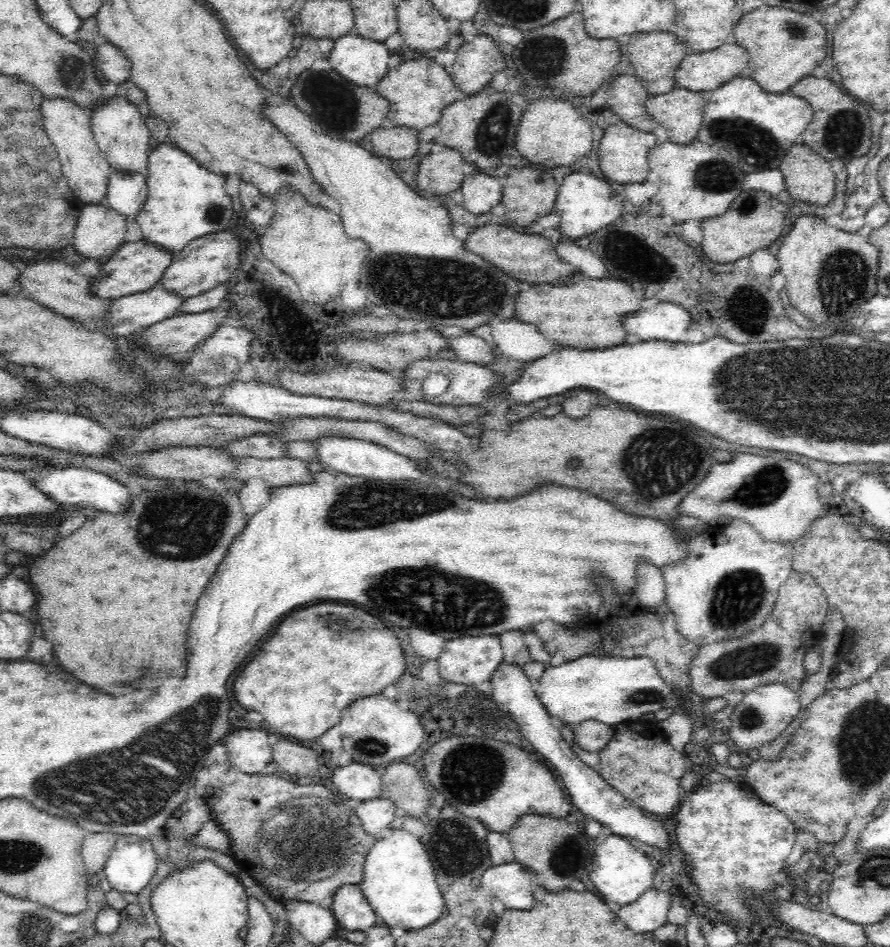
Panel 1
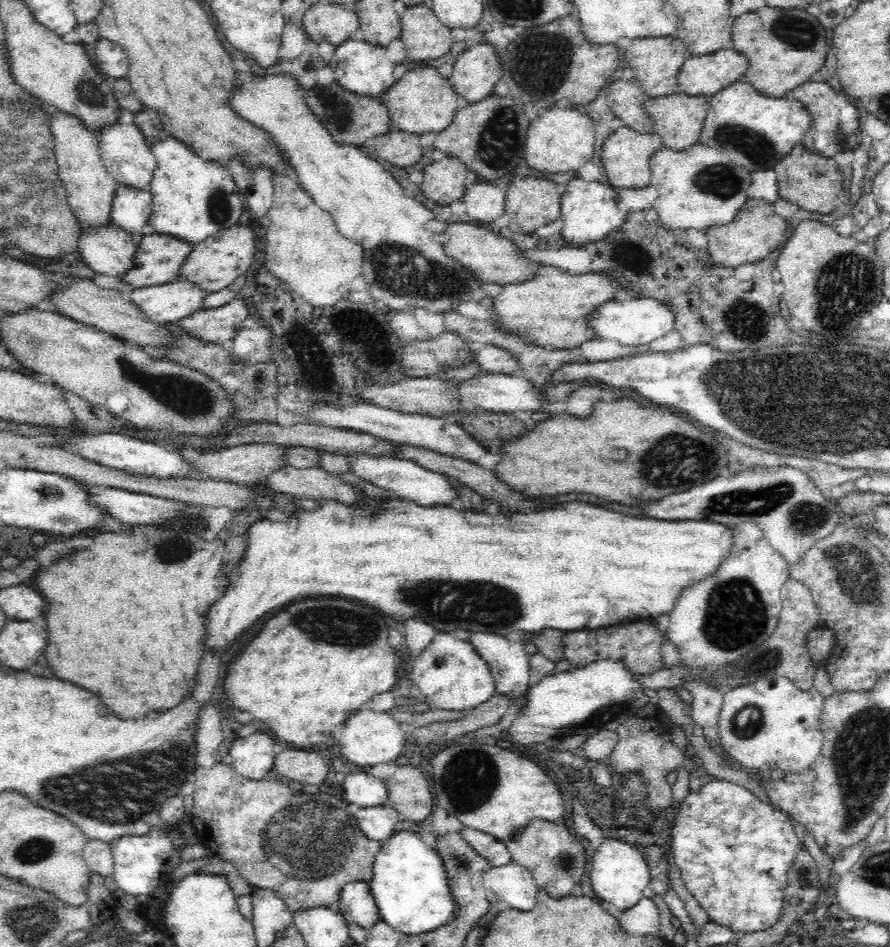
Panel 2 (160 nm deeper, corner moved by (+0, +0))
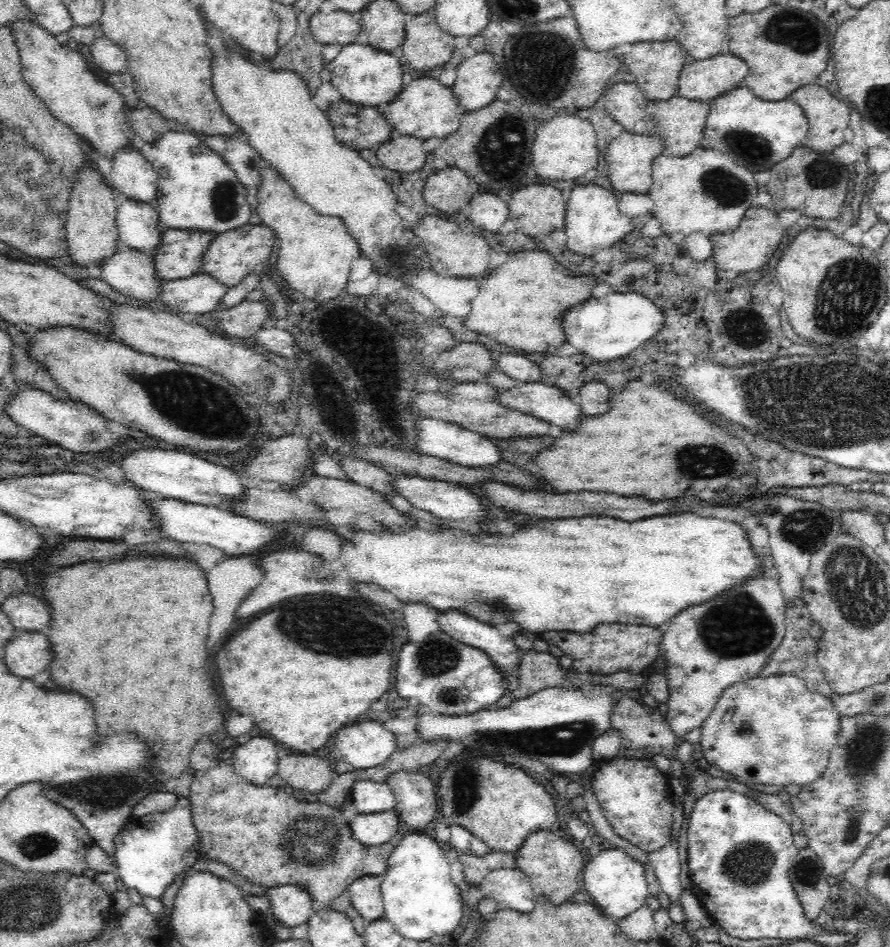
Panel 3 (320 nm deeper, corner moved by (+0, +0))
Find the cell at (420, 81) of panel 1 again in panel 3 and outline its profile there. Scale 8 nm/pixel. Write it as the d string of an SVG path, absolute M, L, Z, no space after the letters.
M423 77L414 79L409 86L402 88L385 110L384 117L389 122L391 130L397 130L401 135L428 138L446 138L455 133L464 114L462 106L453 93L453 89L442 85L438 78Z

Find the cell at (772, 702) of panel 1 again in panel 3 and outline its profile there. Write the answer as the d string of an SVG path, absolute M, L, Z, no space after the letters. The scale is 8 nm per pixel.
M772 675L764 677L754 677L742 682L733 684L721 692L719 699L717 700L716 707L712 710L712 713L704 720L704 723L700 726L701 738L700 745L702 745L702 754L707 760L709 766L714 766L718 770L732 775L734 779L738 779L741 783L756 783L764 786L780 786L788 787L791 785L797 785L801 788L812 782L816 782L824 772L826 772L827 764L829 763L829 754L832 752L834 746L838 742L838 734L840 734L840 720L841 715L836 711L831 699L822 696L821 694L812 692L805 682L794 675Z

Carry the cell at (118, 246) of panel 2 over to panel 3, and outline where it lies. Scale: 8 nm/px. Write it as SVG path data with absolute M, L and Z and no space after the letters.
M119 245L118 252L114 256L108 257L101 267L101 278L106 280L112 288L127 297L136 301L160 301L162 296L163 281L155 275L156 264L149 254L141 254L132 248Z

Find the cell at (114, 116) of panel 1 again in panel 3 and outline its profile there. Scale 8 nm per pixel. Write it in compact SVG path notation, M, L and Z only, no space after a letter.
M124 147L116 152L109 183L121 199L150 204L158 198L155 168L144 159L137 147Z

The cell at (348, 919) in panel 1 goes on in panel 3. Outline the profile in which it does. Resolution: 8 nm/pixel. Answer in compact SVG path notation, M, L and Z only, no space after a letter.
M382 875L362 876L350 887L350 900L366 923L385 916L383 896L381 895Z

